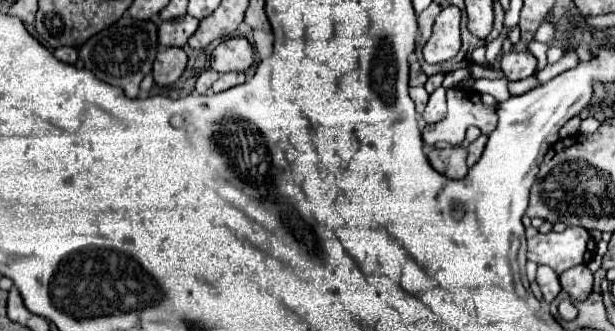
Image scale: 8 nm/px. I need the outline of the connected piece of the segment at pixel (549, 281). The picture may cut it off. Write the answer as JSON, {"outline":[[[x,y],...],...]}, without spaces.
{"outline":[[[541,265],[537,269],[537,283],[539,283],[541,291],[543,291],[543,301],[545,303],[551,303],[559,295],[559,291],[561,291],[559,277],[557,277],[557,273],[551,267]]]}

